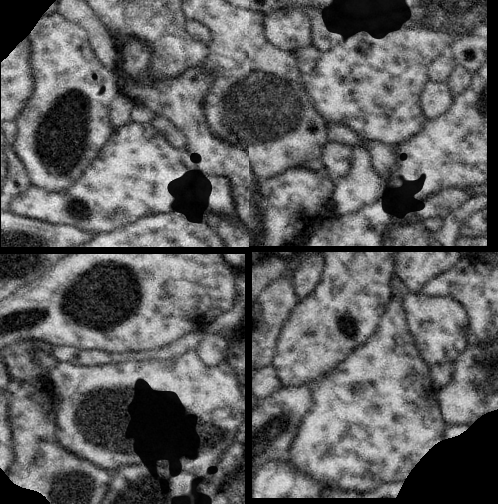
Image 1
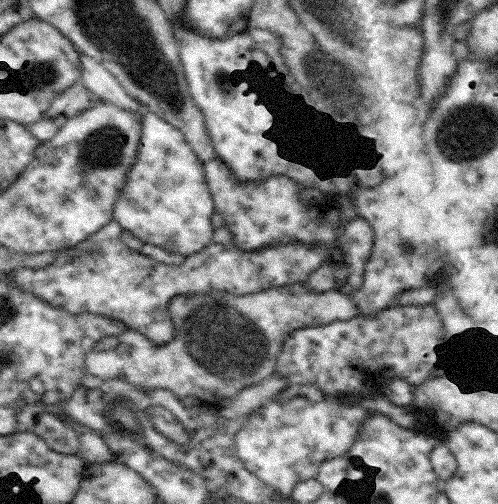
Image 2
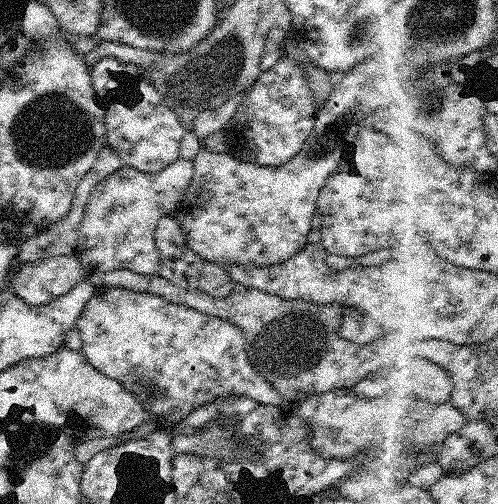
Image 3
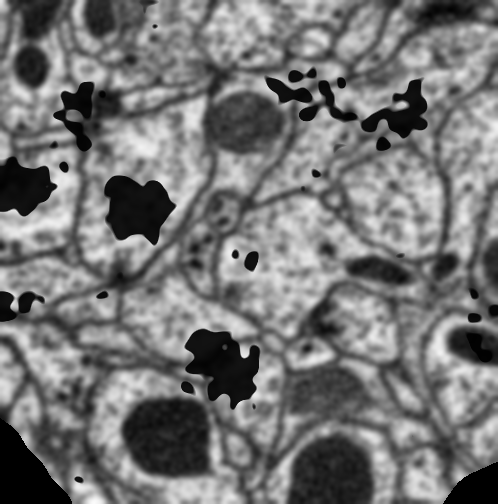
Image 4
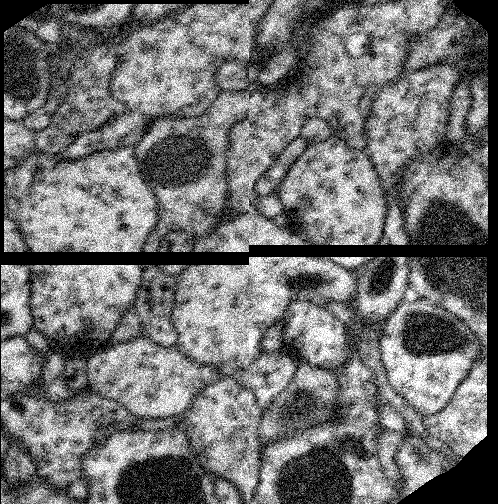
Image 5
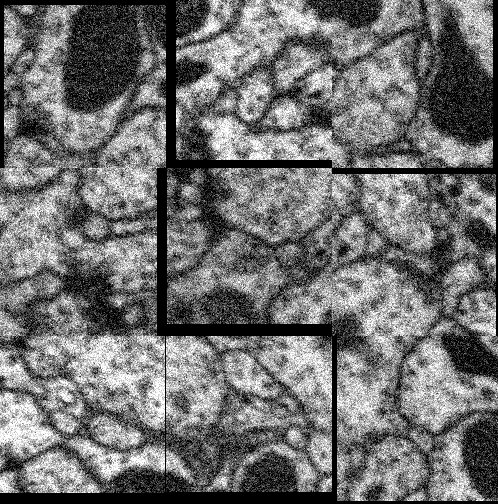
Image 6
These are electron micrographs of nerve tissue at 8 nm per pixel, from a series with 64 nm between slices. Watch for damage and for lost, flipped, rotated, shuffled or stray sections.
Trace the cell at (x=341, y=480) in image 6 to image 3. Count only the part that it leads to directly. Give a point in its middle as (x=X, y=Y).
(x=185, y=469)

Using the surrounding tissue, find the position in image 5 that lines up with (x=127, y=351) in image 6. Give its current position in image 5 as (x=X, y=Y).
(x=217, y=60)

